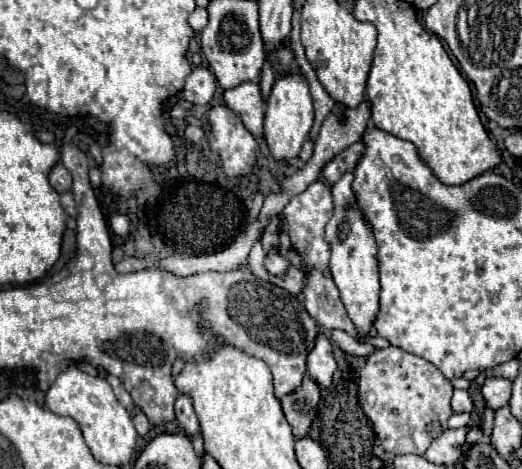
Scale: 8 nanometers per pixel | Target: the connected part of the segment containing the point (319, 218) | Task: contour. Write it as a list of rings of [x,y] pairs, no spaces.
[[[323,181],[311,183],[301,195],[291,197],[291,201],[281,211],[281,249],[279,253],[289,259],[291,267],[299,267],[301,271],[309,273],[313,267],[321,267],[329,271],[329,245],[323,239],[325,223],[331,217],[333,201],[331,201],[331,187]]]

